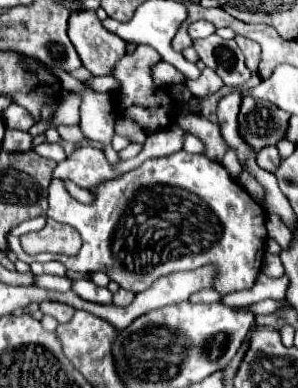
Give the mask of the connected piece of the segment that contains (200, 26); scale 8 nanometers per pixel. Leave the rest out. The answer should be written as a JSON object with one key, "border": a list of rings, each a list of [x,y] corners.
{"border":[[[195,21],[195,23],[189,25],[191,39],[201,39],[201,37],[207,37],[211,33],[215,33],[215,27],[211,23],[207,23],[207,21]]]}

